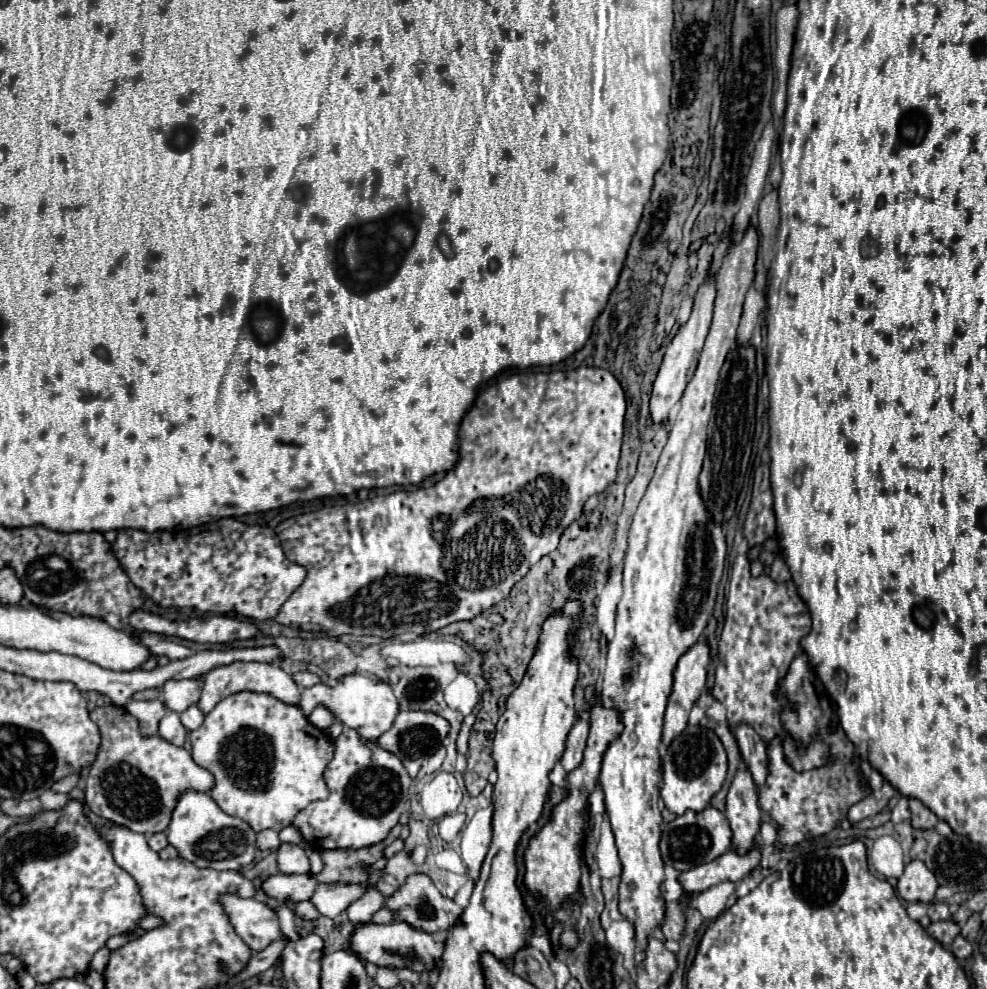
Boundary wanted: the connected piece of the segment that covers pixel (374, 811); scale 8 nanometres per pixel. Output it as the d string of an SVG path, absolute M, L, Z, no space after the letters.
M344 728L334 740L334 756L324 770L324 780L330 796L308 804L292 822L300 830L304 842L316 852L338 848L358 850L378 844L390 834L400 814L408 808L412 778L400 758L382 750L376 742L360 738L358 732L350 728Z

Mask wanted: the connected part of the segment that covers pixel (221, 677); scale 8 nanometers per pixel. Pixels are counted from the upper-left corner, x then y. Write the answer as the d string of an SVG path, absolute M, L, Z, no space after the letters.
M236 662L236 664L228 664L224 668L212 668L212 672L206 672L204 676L200 676L204 688L198 700L198 708L208 714L218 700L248 690L248 692L258 692L258 694L270 694L274 698L278 698L284 704L298 704L300 702L300 688L296 686L296 682L292 680L292 676L288 676L280 666L274 664L266 664L266 662Z

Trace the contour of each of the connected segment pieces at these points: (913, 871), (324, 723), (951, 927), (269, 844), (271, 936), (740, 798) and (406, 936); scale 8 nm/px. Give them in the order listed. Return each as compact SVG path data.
M922 860L906 864L904 874L898 880L898 894L908 902L932 902L938 882Z
M316 708L310 716L308 716L308 720L316 726L316 728L320 728L320 730L326 730L332 722L334 722L334 716L326 710L326 708Z
M942 920L942 922L934 922L928 928L930 936L934 936L936 940L940 940L946 948L950 948L952 940L960 934L960 926L954 920Z
M262 830L262 832L258 834L256 846L258 846L260 850L276 850L276 848L280 846L278 832L276 832L276 830Z
M222 894L218 902L228 914L236 934L250 946L252 952L260 952L268 944L282 938L278 916L266 904L238 894Z
M746 764L738 768L732 780L724 814L734 832L732 848L736 848L738 852L748 852L760 830L760 804L756 784Z
M392 922L386 926L378 924L364 924L354 928L354 934L350 938L352 952L356 952L360 958L366 962L372 962L376 966L400 966L400 968L410 968L414 972L424 972L430 966L434 966L442 954L440 942L434 942L426 932L414 930L412 926L404 922Z

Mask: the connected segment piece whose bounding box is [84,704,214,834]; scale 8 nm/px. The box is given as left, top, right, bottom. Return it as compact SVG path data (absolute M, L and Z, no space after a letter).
M98 706L94 710L90 710L90 720L94 720L94 724L100 728L102 734L102 748L98 752L96 762L90 768L88 780L86 780L86 798L84 804L98 816L112 820L120 826L126 826L134 832L140 834L156 834L156 832L164 832L168 828L170 822L170 814L172 808L176 804L176 796L182 790L198 790L198 792L208 792L214 784L214 778L208 770L200 768L188 750L178 748L170 742L166 742L160 736L142 736L138 720L128 714L124 708L120 706Z

